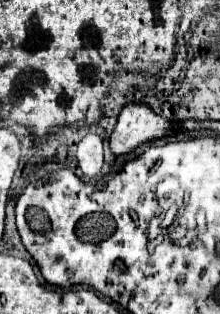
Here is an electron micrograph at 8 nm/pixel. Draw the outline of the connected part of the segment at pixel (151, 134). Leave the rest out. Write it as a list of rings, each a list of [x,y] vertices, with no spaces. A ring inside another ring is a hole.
[[[128,103],[118,115],[116,129],[110,135],[110,149],[114,155],[132,153],[142,143],[164,137],[172,131],[172,124],[142,103]]]

